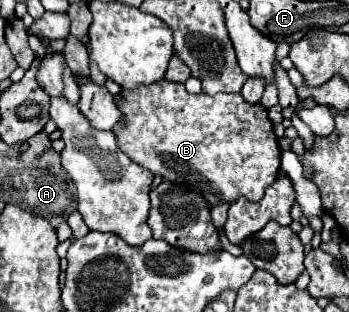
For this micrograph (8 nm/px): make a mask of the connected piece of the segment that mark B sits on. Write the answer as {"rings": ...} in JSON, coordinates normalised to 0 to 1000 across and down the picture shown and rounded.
{"rings":[[[464,260],[458,272],[418,272],[378,298],[350,292],[332,337],[361,375],[361,394],[344,401],[344,413],[327,413],[344,478],[441,561],[464,561],[493,587],[573,619],[607,663],[665,651],[693,625],[716,644],[739,644],[739,631],[756,625],[756,606],[791,580],[791,554],[802,542],[802,471],[797,439],[779,420],[768,356],[745,330],[705,330],[688,298],[550,304],[533,292],[527,266]]]}

